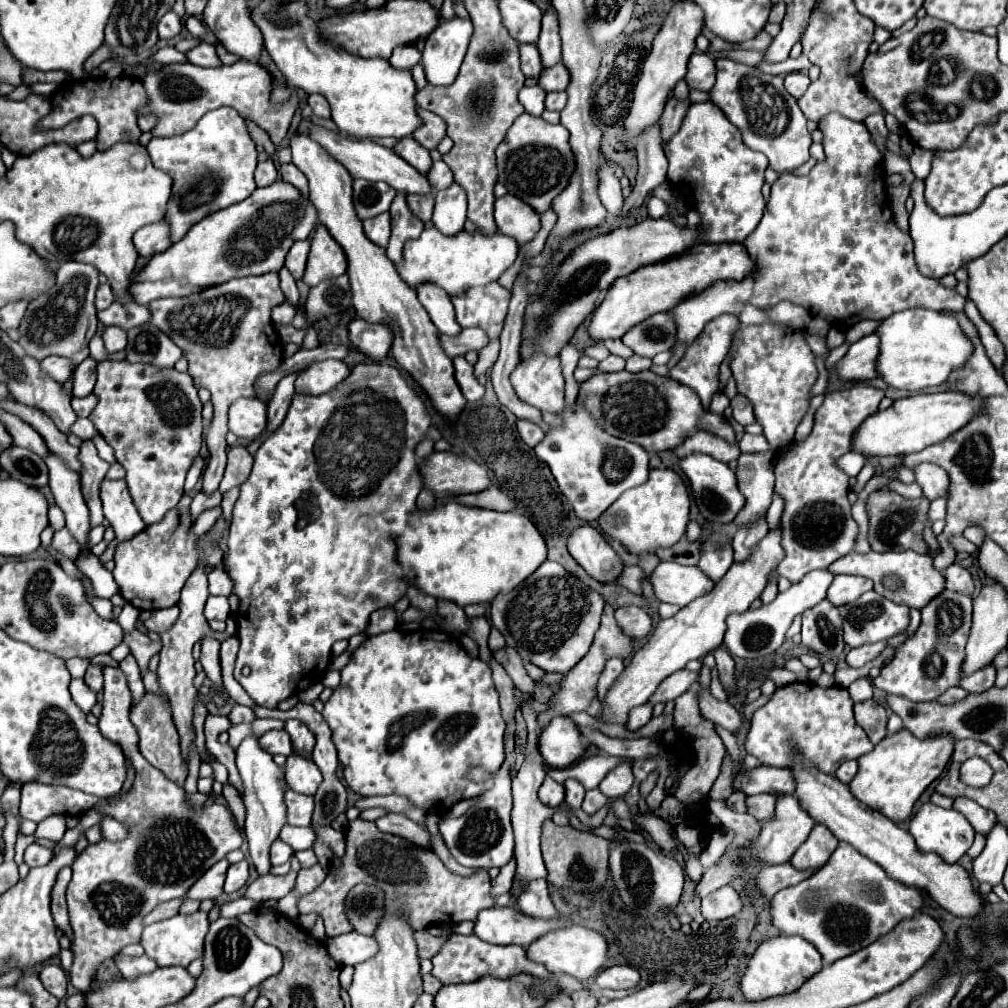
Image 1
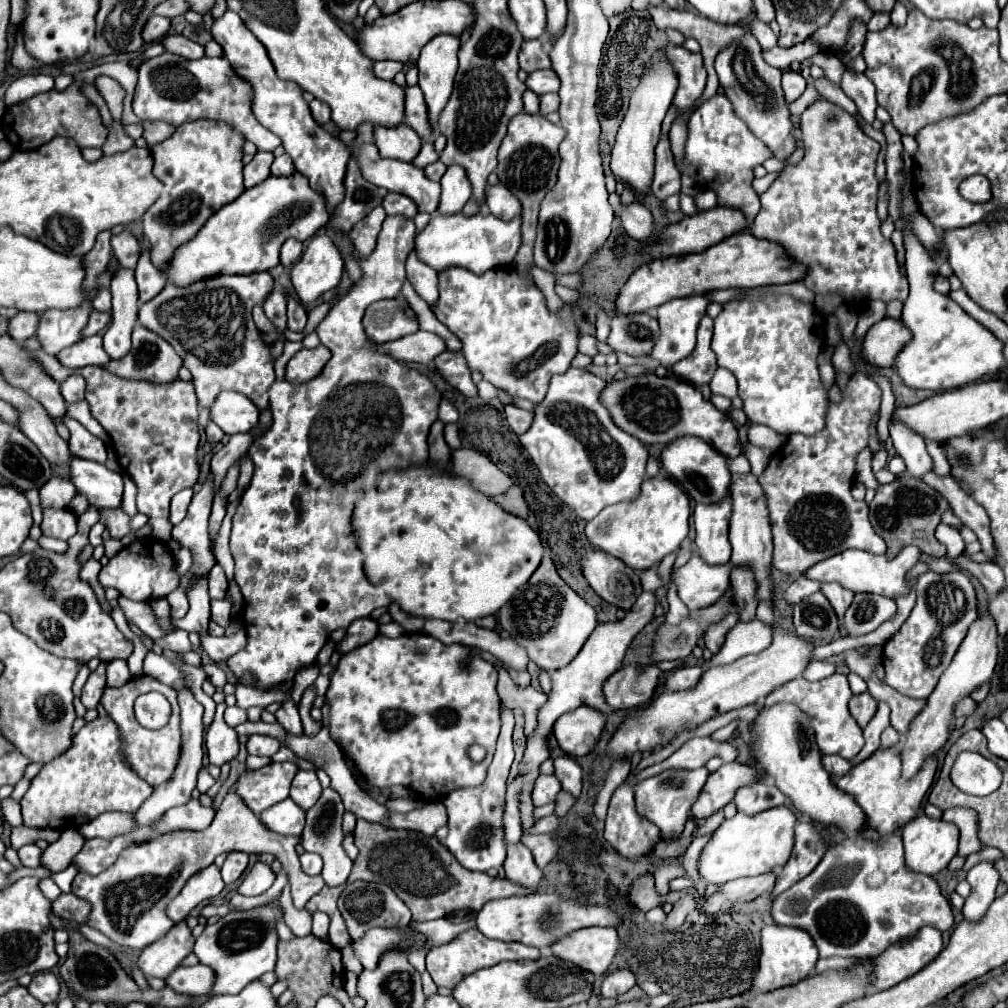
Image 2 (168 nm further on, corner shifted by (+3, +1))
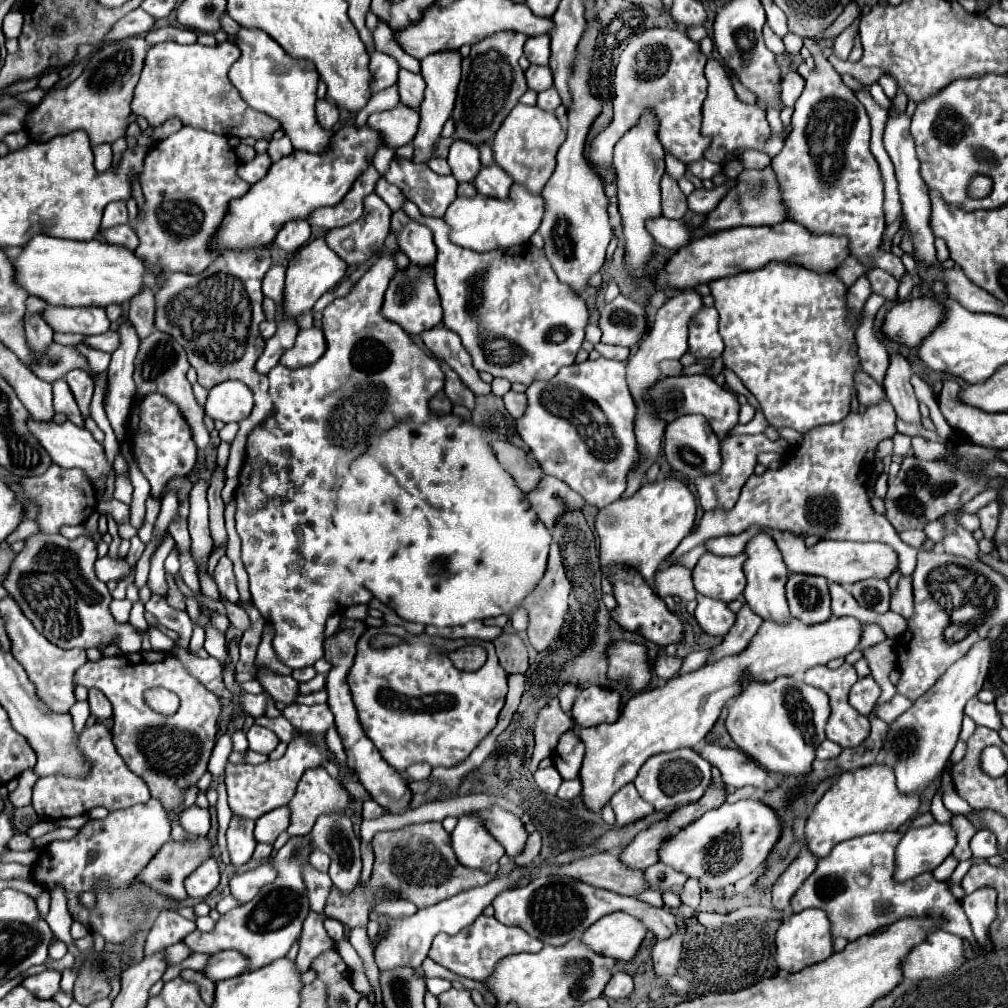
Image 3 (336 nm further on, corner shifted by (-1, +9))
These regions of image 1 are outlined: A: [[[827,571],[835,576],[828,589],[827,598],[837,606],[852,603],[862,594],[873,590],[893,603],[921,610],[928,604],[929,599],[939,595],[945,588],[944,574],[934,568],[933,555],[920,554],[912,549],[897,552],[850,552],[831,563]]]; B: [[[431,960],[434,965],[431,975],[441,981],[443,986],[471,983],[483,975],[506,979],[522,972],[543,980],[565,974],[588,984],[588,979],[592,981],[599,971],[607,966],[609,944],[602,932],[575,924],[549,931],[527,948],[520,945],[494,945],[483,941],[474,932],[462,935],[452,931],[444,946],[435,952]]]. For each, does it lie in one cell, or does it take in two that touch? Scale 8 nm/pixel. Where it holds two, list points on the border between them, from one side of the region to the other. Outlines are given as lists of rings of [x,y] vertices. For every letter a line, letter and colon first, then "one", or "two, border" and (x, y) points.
A: two, border (835, 576), (840, 573), (864, 576), (871, 581), (873, 589)
B: two, border (527, 948), (526, 954), (530, 958), (541, 962), (553, 975)

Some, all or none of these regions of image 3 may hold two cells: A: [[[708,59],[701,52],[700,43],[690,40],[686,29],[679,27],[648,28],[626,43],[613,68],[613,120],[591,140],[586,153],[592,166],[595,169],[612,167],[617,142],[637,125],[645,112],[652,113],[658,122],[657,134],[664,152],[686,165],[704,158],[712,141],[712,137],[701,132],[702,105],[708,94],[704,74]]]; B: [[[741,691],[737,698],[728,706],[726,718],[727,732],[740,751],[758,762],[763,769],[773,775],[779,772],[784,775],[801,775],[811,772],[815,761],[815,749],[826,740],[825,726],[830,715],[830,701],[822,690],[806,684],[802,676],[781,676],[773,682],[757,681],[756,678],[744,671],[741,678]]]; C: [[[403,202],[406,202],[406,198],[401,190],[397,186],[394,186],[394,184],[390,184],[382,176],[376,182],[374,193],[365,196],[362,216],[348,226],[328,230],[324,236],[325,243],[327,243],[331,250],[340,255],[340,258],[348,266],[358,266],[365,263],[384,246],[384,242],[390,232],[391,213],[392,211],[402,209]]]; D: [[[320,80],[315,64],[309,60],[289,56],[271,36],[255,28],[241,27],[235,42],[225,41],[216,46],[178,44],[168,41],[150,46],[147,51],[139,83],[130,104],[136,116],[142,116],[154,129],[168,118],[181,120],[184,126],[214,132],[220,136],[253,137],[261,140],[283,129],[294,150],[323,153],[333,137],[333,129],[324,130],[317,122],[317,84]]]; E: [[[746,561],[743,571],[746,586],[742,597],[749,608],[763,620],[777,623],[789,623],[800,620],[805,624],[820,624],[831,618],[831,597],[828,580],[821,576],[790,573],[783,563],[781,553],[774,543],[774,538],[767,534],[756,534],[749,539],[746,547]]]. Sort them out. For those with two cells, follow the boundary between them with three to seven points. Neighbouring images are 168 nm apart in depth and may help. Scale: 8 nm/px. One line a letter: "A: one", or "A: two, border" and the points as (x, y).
A: one
B: one
C: two, border (374, 193), (383, 201), (392, 210)
D: two, border (235, 42), (240, 55), (228, 69), (228, 79), (251, 107), (273, 117), (280, 127)
E: two, border (789, 572), (786, 575), (784, 591), (787, 605), (794, 618)

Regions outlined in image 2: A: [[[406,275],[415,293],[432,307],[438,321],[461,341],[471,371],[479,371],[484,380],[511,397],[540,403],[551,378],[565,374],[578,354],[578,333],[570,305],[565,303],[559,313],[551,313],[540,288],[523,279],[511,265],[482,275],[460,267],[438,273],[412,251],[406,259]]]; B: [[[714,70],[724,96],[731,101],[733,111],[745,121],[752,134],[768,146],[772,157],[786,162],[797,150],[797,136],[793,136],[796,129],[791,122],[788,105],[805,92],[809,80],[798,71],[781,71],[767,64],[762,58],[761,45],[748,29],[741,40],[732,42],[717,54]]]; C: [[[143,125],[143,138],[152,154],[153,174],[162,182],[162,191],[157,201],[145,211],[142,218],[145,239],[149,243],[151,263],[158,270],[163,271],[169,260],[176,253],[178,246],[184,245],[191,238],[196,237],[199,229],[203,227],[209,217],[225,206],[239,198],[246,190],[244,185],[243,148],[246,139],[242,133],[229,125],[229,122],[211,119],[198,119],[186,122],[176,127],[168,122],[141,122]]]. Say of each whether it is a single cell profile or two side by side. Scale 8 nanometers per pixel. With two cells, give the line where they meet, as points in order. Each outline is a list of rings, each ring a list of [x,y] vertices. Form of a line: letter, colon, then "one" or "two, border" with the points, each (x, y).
A: two, border (439, 273), (437, 278), (437, 299), (432, 307)
B: two, border (782, 71), (781, 88), (787, 105)
C: two, border (176, 127), (163, 141), (158, 141), (149, 146)

